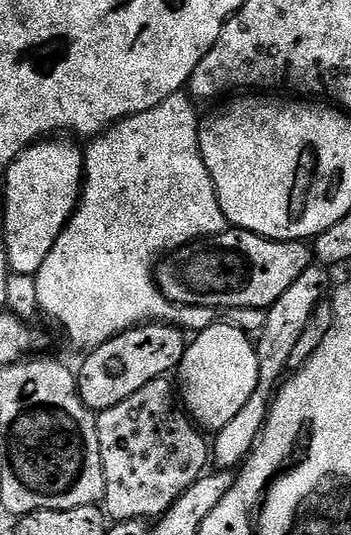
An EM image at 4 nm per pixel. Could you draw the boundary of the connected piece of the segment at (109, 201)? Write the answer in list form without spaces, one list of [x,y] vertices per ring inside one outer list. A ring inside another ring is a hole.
[[[179,91],[166,101],[154,105],[154,109],[146,109],[142,113],[134,113],[130,117],[121,119],[101,135],[95,136],[92,143],[84,151],[84,181],[80,192],[80,201],[76,205],[76,211],[72,215],[72,220],[64,227],[64,232],[54,241],[54,249],[46,256],[46,261],[42,261],[42,269],[34,276],[36,283],[36,303],[40,306],[40,311],[48,319],[53,319],[58,326],[64,330],[64,335],[80,350],[80,353],[93,351],[95,347],[100,347],[106,341],[110,341],[114,336],[120,335],[124,331],[130,331],[133,327],[147,325],[149,323],[162,323],[180,328],[185,333],[199,333],[210,329],[210,325],[215,323],[225,323],[234,325],[234,329],[242,329],[249,333],[259,333],[263,329],[265,312],[258,307],[230,307],[221,310],[219,307],[184,307],[181,303],[171,303],[164,294],[157,289],[154,282],[154,272],[156,264],[161,258],[176,251],[179,247],[185,247],[188,243],[194,243],[201,239],[206,239],[214,235],[224,234],[229,226],[228,218],[222,213],[222,205],[218,201],[218,193],[214,189],[214,181],[210,177],[210,169],[206,169],[206,161],[202,161],[200,152],[200,124],[201,116],[196,116],[197,104],[191,94]]]

